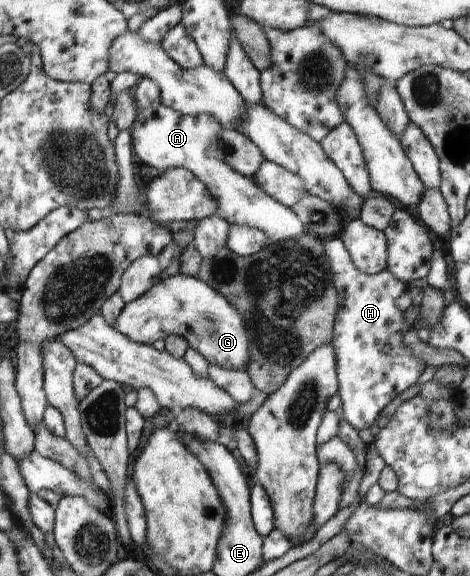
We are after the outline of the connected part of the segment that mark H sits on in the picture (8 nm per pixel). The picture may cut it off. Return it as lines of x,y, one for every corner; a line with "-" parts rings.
339,237
325,241
325,251
326,257
330,259
334,283
338,297
340,297
340,311
337,313
334,339
330,343
337,350
338,377
342,377
342,393
340,393
342,417
356,432
363,429
374,429
380,412
397,395
415,385
422,376
422,369
424,369
424,363
416,361
417,356
408,355
406,347
402,345
404,331
400,327
402,327
404,315
396,309
394,301
404,293
404,285
402,285
400,278
394,277
394,273
388,267
375,275
367,275
358,269
349,250
346,249

